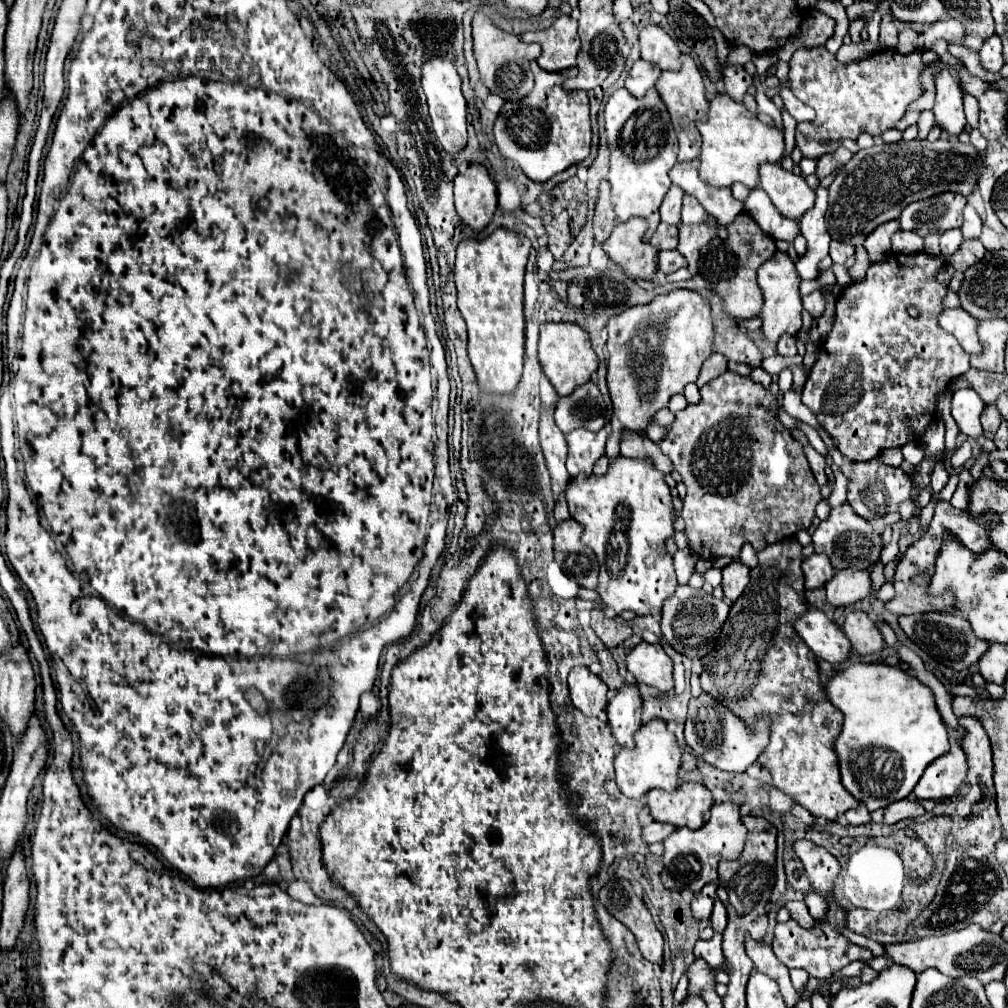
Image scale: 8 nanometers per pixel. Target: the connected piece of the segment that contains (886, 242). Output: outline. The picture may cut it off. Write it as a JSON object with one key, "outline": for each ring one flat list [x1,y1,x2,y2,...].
{"outline":[[891,220,889,224,881,224,871,234,865,238,865,250,869,254,869,260,875,264,875,262,881,262,885,260,887,254,891,254,891,238,892,234,895,234,900,229,899,220]]}

